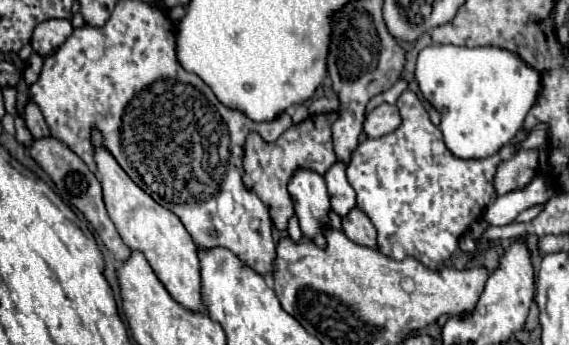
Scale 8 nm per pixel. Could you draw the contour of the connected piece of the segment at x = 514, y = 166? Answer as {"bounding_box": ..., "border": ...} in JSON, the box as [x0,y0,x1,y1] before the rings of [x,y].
{"bounding_box":[495,150,537,194],"border":[[[521,150],[515,158],[501,162],[495,174],[495,190],[497,194],[505,194],[507,190],[515,190],[525,186],[537,172],[537,150]]]}

